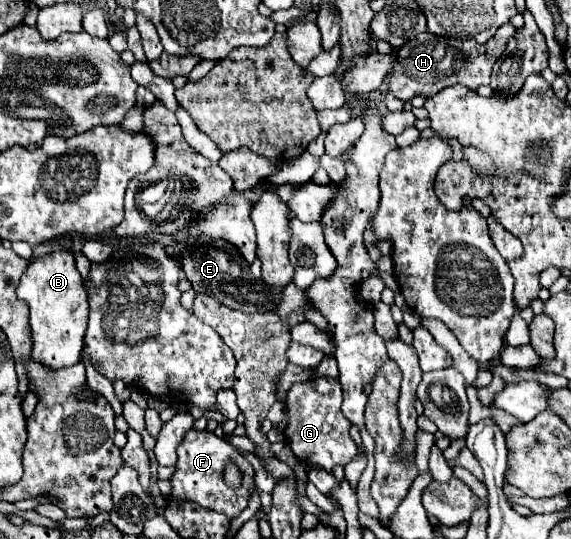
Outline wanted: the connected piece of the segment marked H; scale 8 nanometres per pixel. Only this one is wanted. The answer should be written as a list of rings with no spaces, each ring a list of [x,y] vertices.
[[[505,23],[497,29],[495,37],[491,37],[483,45],[477,45],[477,41],[471,41],[471,39],[457,41],[451,37],[439,37],[429,31],[419,33],[415,39],[407,41],[407,45],[403,45],[397,51],[397,59],[389,75],[389,91],[399,99],[409,101],[417,95],[431,97],[439,93],[439,89],[445,89],[455,83],[461,83],[473,91],[481,85],[489,85],[491,69],[495,61],[503,55],[509,39],[515,37],[515,33],[517,33],[517,27],[513,23]]]

